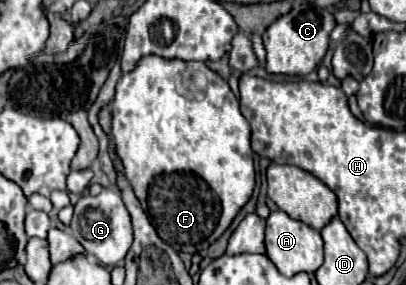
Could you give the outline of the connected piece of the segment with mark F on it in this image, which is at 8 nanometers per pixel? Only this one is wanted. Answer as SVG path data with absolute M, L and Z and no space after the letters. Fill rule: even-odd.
M150 54L146 58L140 58L136 62L136 68L132 72L122 74L120 82L116 84L116 94L112 100L112 138L116 146L116 154L122 162L126 180L130 182L136 198L140 200L142 210L148 214L152 226L156 228L158 236L170 244L178 252L190 252L196 254L204 248L208 248L220 234L230 226L234 216L240 212L240 208L250 200L250 194L254 190L254 160L252 160L252 148L250 148L250 126L246 118L240 112L238 98L232 94L226 80L222 80L214 70L206 68L204 62L184 62L184 60L166 60L162 56ZM194 76L204 76L206 82L198 84Z

